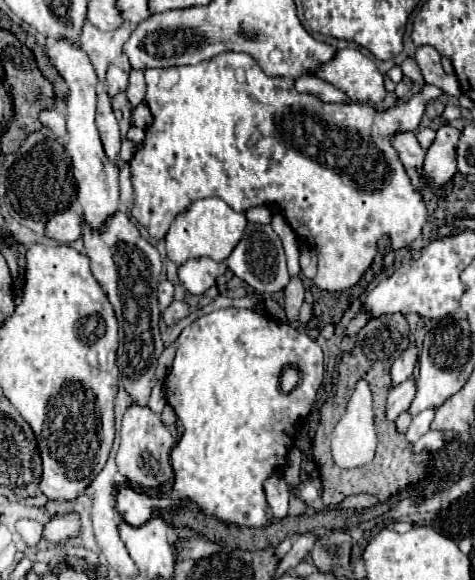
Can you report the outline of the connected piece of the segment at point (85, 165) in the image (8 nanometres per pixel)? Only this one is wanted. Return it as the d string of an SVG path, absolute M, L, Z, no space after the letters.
M55 42L47 48L47 56L51 58L53 66L61 72L61 76L67 82L69 96L67 96L67 134L69 142L65 146L71 168L77 184L77 200L79 206L91 222L91 226L101 226L115 210L119 210L119 166L111 162L103 150L103 144L99 140L99 130L95 126L95 90L97 90L97 74L83 50L79 46L71 46L69 42Z

